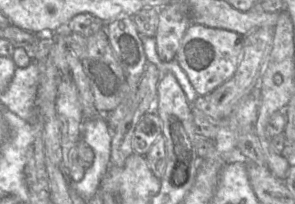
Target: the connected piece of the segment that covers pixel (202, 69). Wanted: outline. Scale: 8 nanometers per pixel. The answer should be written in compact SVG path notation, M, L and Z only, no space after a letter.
M192 24L183 36L176 58L199 96L205 96L229 80L238 67L243 36L228 30Z

